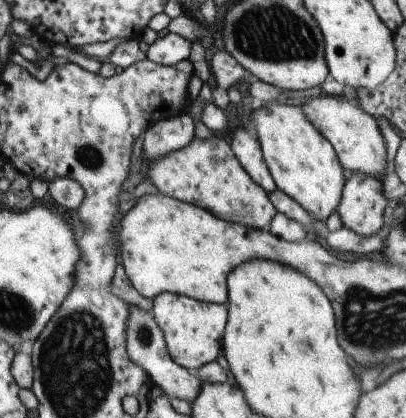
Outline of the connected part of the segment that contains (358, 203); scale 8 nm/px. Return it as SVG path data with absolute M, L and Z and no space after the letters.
M348 174L337 212L342 227L358 236L372 236L383 226L387 204L382 195L382 184L376 178Z

